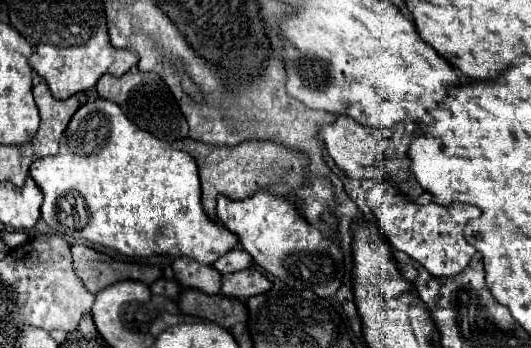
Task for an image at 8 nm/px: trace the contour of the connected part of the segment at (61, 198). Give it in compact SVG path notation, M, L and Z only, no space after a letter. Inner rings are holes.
M92 100L72 116L56 156L46 156L30 166L30 176L44 192L42 218L60 236L84 238L92 244L112 248L124 256L158 254L188 256L200 264L214 264L238 244L238 236L206 216L200 202L198 168L190 154L174 150L168 142L134 126L118 104Z

